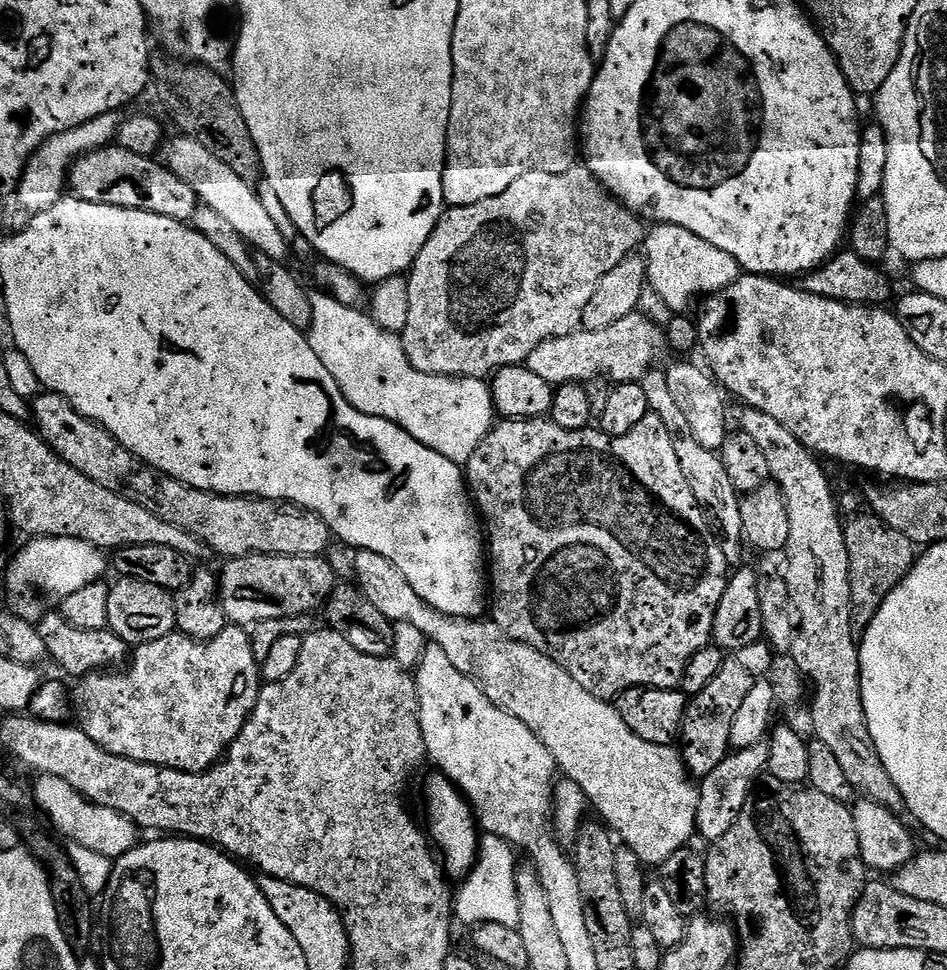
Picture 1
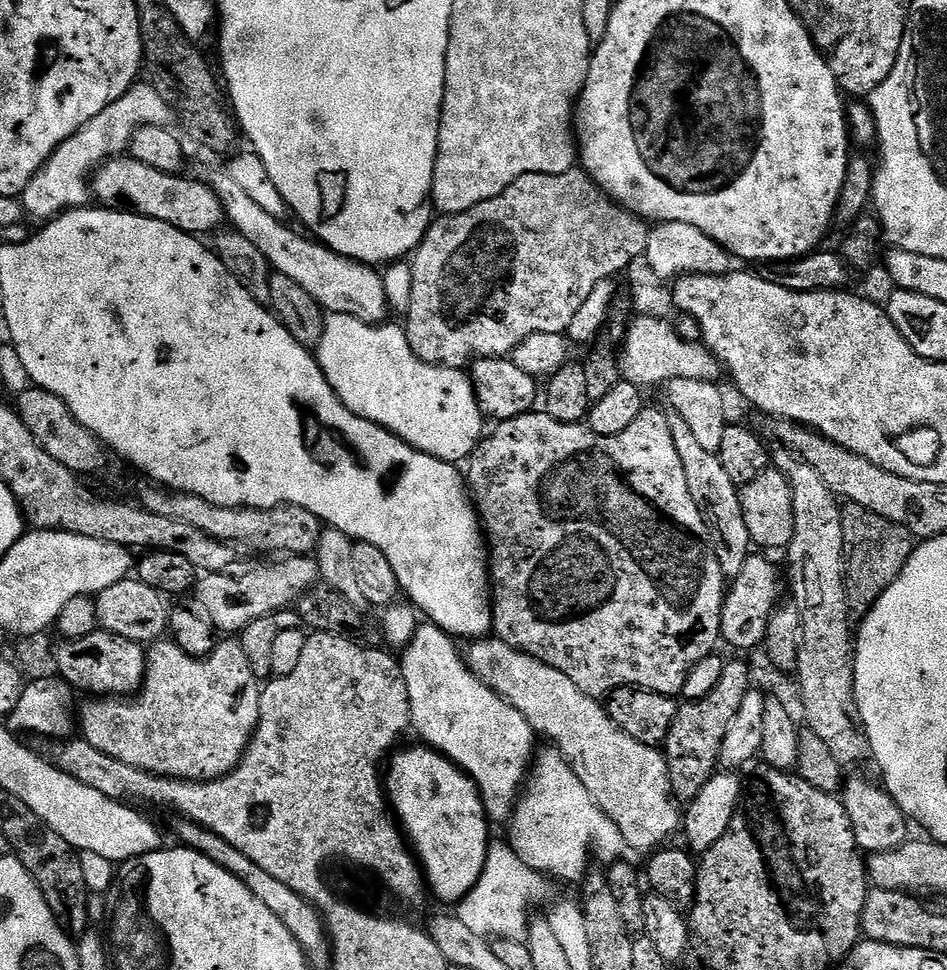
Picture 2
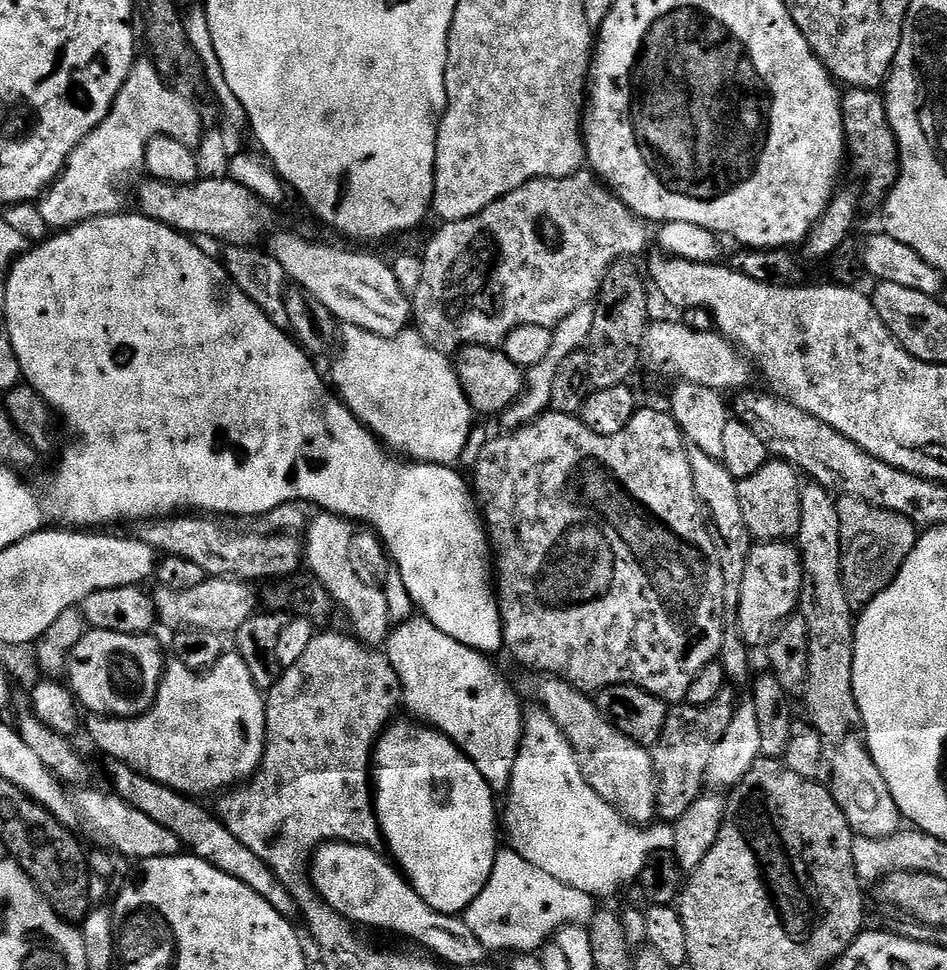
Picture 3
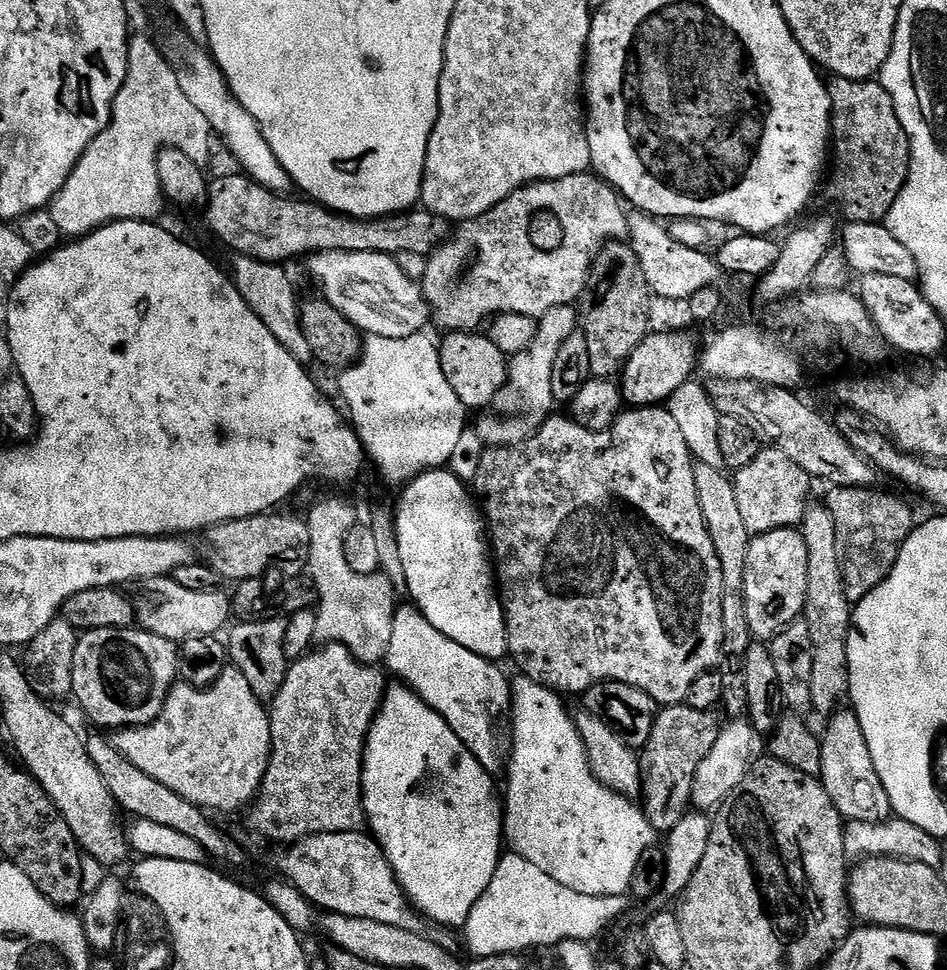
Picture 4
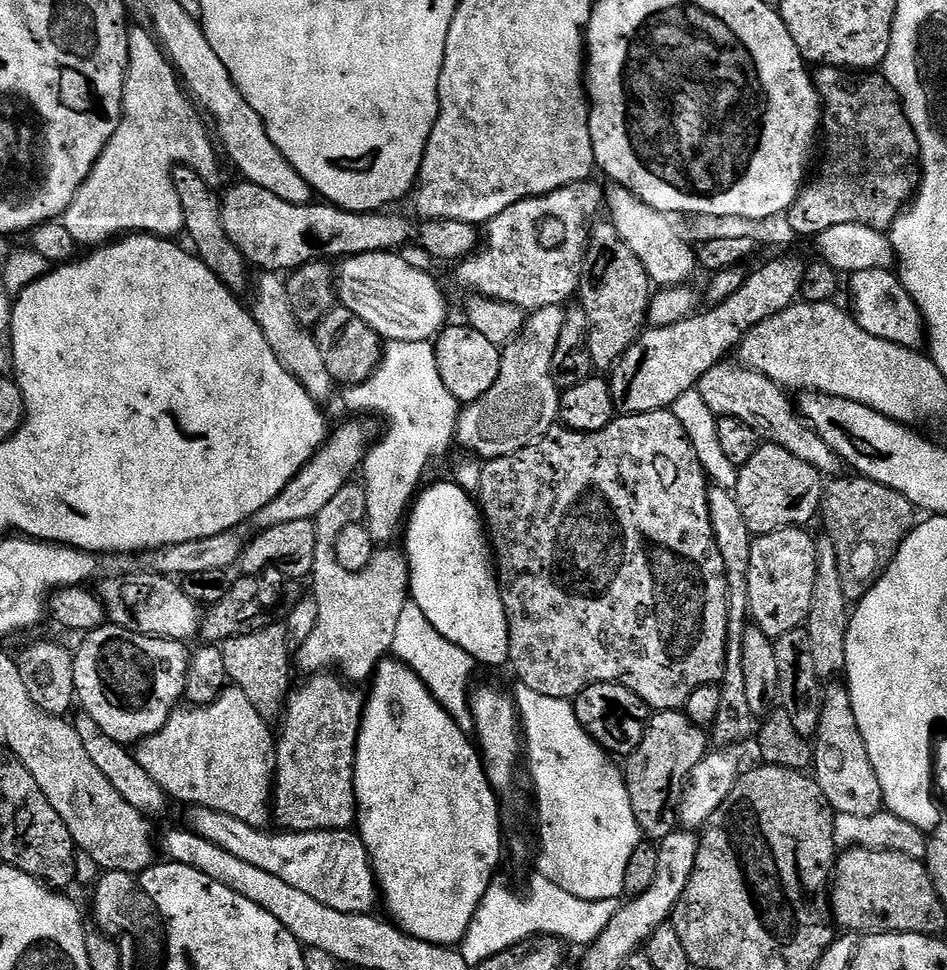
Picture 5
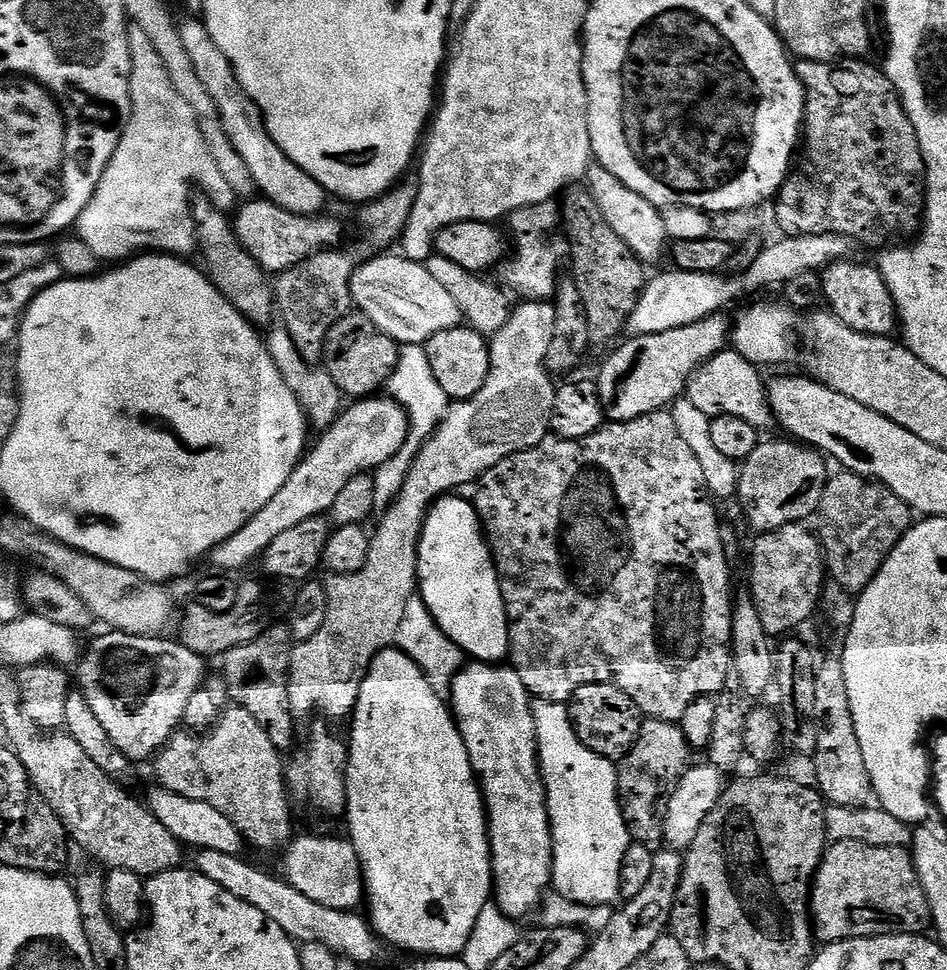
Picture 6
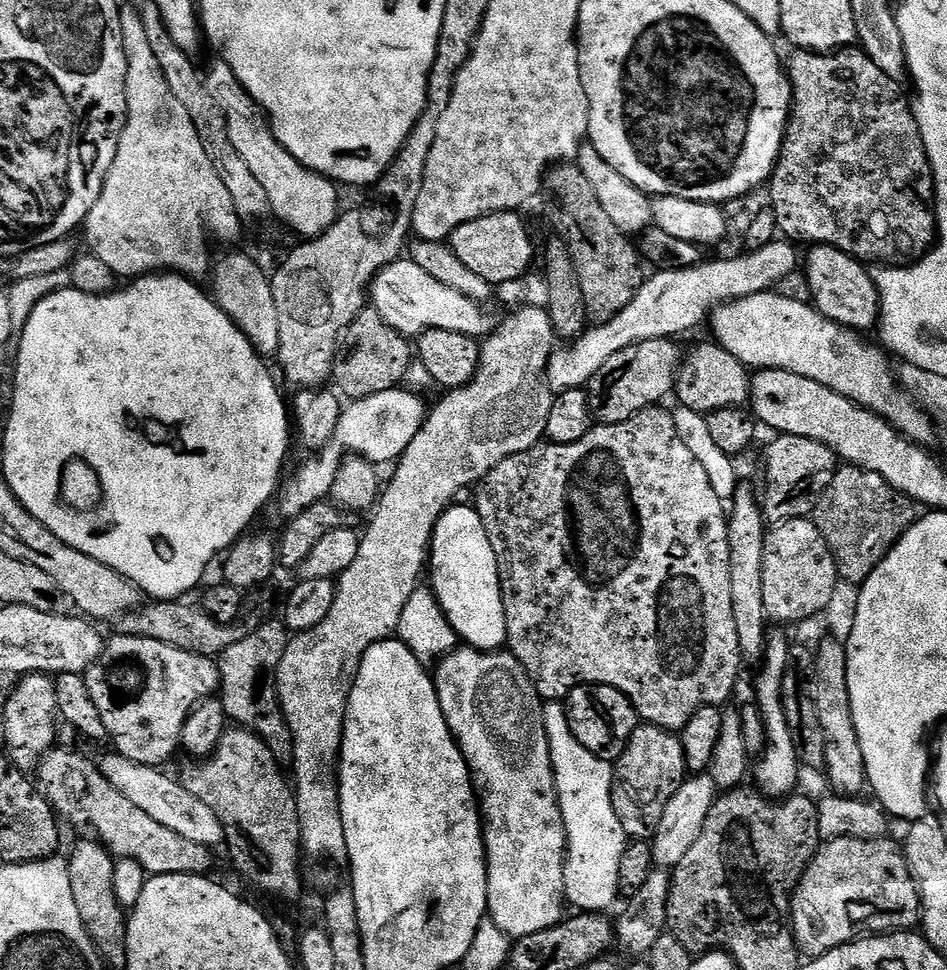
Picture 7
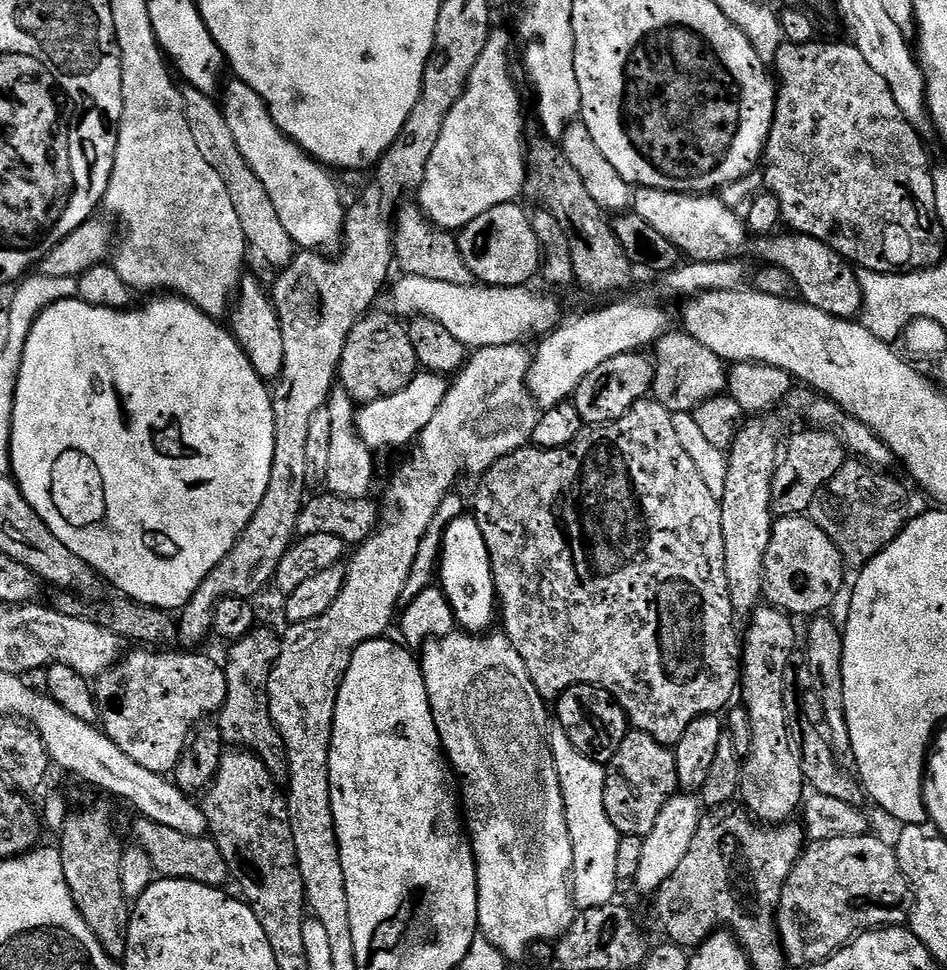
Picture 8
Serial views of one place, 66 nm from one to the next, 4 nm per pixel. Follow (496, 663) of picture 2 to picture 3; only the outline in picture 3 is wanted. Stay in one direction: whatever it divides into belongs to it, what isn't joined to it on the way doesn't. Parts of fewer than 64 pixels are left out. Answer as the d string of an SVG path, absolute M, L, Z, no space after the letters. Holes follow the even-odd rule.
M544 678L537 686L540 695L539 703L558 722L558 726L566 734L574 754L578 758L578 766L594 786L594 790L614 810L618 810L637 826L648 826L657 819L656 815L656 771L651 751L635 744L626 734L619 732L596 708L595 699L589 698L564 680Z

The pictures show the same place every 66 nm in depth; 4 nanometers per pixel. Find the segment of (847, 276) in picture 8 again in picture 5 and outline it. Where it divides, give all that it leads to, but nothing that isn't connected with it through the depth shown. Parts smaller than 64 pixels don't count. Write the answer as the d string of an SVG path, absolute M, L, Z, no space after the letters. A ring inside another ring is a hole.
M862 270L851 273L852 308L858 326L874 338L901 344L907 348L923 349L926 344L924 317L920 308L910 298L899 275L892 270Z

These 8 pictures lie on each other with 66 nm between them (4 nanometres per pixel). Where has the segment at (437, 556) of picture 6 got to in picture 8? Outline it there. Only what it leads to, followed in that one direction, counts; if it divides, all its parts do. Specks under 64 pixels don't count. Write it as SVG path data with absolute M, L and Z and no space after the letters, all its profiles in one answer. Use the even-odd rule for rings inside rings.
M465 514L448 524L440 547L438 584L456 615L457 625L469 634L484 634L493 627L492 619L498 616L498 597L490 554L486 550L486 538L478 530L475 515Z

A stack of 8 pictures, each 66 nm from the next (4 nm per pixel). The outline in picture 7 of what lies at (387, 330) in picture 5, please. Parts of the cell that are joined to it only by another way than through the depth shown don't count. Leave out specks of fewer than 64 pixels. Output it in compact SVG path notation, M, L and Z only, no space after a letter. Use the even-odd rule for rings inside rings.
M411 258L398 259L376 273L370 285L370 304L391 328L409 338L416 338L429 328L475 338L487 338L494 331L483 303L450 290L450 286L442 286L442 282L430 278Z

